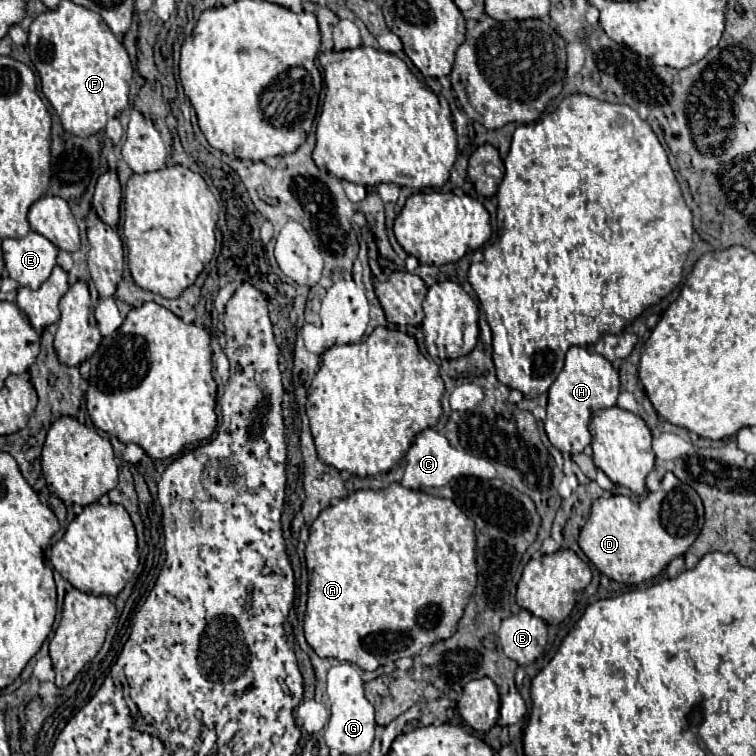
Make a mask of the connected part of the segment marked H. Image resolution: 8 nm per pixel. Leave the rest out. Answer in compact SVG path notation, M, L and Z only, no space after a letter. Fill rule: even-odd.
M570 347L566 353L564 369L548 391L544 429L550 443L558 451L568 455L582 453L584 447L588 447L592 441L592 437L588 435L588 417L598 409L614 407L618 393L620 393L618 371L612 367L608 359L604 359L598 353L590 353L584 347Z

